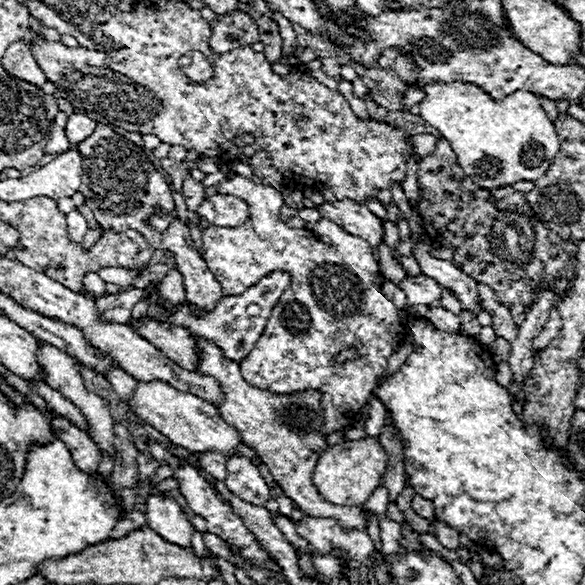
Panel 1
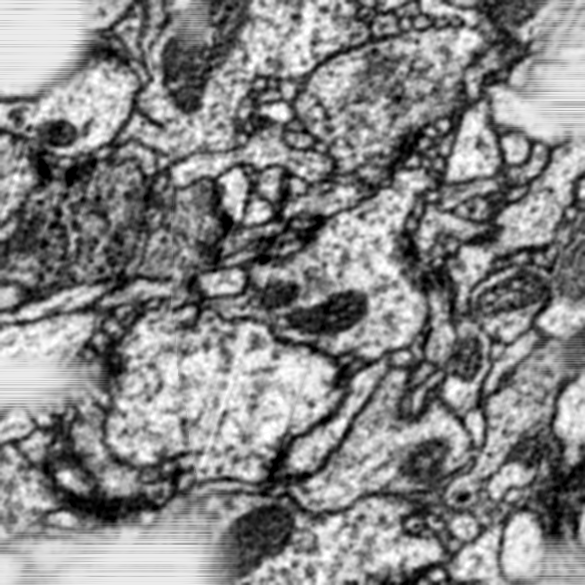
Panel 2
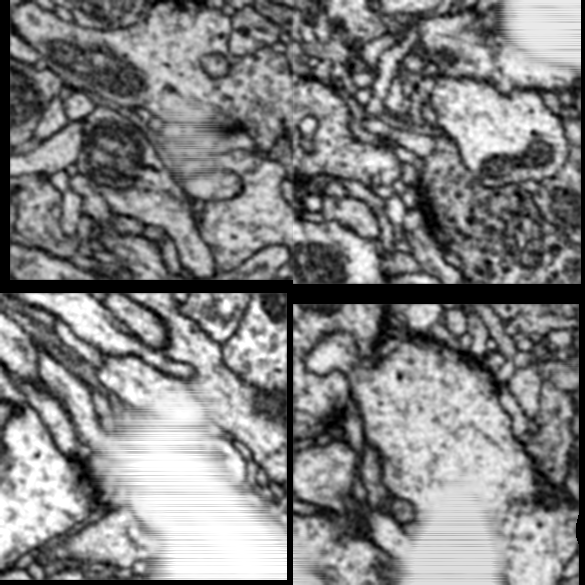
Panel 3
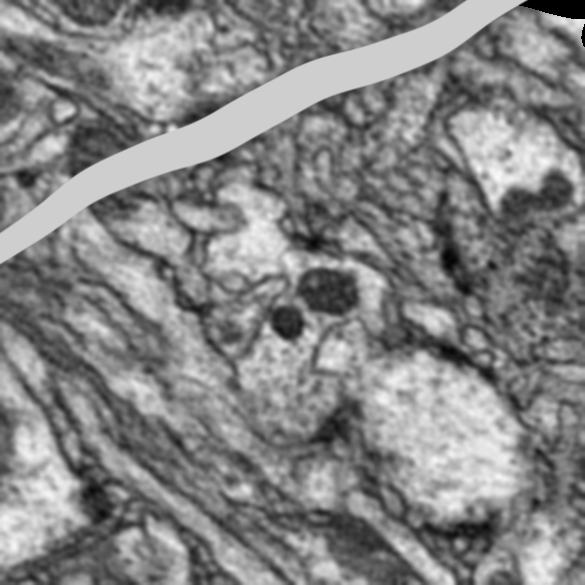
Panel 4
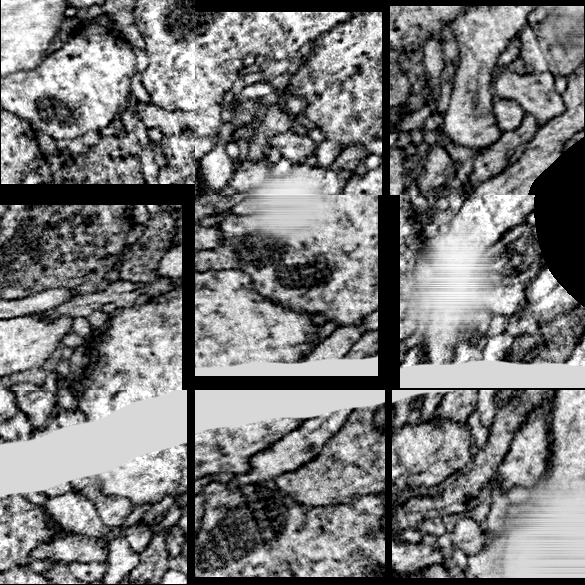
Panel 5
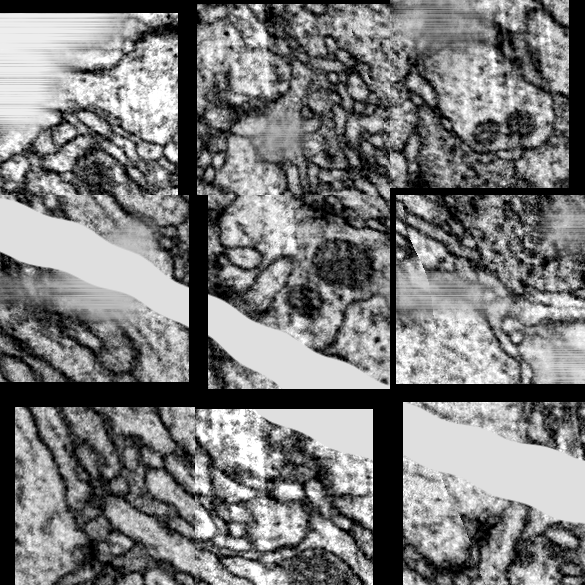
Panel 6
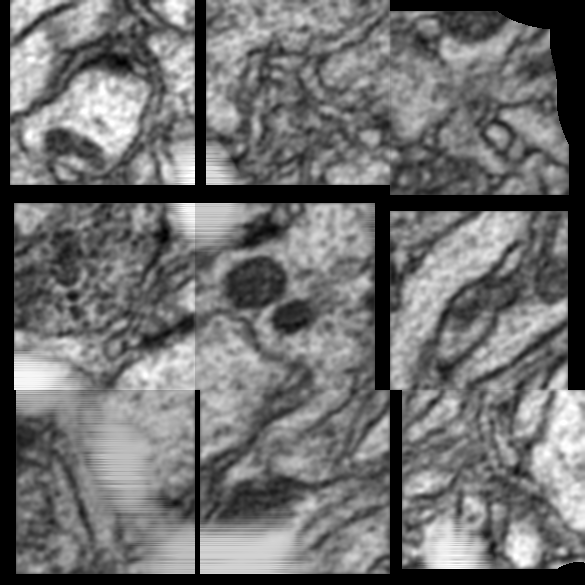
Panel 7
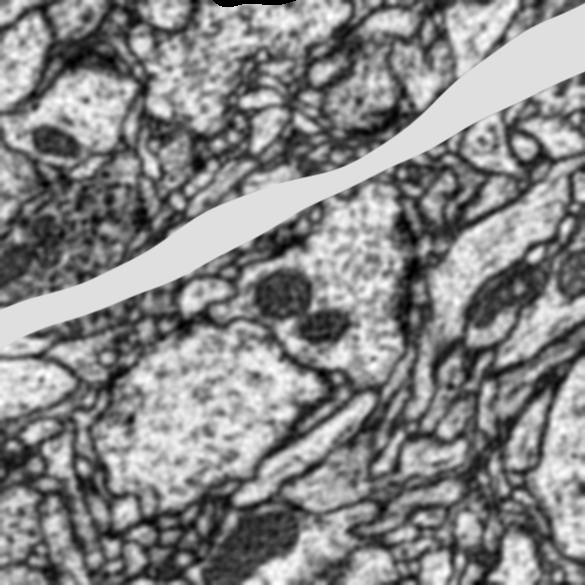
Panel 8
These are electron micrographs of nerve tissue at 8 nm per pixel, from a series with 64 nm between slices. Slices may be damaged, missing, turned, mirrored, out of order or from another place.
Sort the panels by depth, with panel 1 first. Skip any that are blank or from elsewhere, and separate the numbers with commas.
1, 3, 4, 6, 7, 8, 5, 2

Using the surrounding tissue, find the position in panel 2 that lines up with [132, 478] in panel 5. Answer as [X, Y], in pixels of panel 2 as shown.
[135, 446]

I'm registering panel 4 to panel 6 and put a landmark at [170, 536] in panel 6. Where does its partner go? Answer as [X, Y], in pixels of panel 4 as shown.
[170, 492]

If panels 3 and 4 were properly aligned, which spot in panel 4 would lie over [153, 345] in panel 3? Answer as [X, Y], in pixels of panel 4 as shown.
[165, 361]

